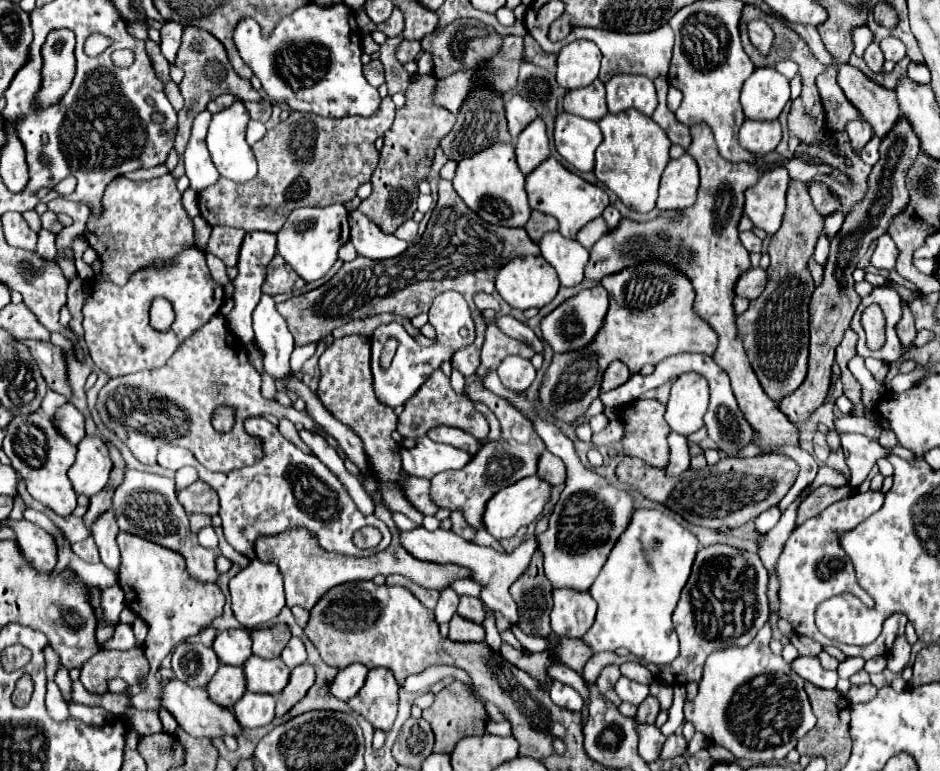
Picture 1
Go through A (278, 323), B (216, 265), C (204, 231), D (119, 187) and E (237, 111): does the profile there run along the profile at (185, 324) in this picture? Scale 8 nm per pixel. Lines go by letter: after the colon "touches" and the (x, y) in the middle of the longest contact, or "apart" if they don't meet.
A: apart
B: touches (210, 272)
C: touches (199, 249)
D: touches (142, 268)
E: apart

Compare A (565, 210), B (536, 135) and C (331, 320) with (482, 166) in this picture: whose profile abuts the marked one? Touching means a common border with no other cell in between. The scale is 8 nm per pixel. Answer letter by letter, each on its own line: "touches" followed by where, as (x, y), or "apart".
A: touches (526, 193)
B: touches (517, 161)
C: touches (479, 215)

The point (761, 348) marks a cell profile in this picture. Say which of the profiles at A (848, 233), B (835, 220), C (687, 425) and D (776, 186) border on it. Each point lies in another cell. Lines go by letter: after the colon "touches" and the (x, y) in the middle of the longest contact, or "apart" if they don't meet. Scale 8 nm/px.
A: touches (803, 379)
B: touches (823, 224)
C: apart
D: touches (784, 210)

